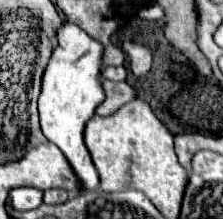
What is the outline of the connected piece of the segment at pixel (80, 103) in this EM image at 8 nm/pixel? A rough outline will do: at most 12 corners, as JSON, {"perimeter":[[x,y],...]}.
{"perimeter":[[61,21],[43,73],[43,135],[81,191],[99,187],[83,129],[105,99],[103,45]]}

